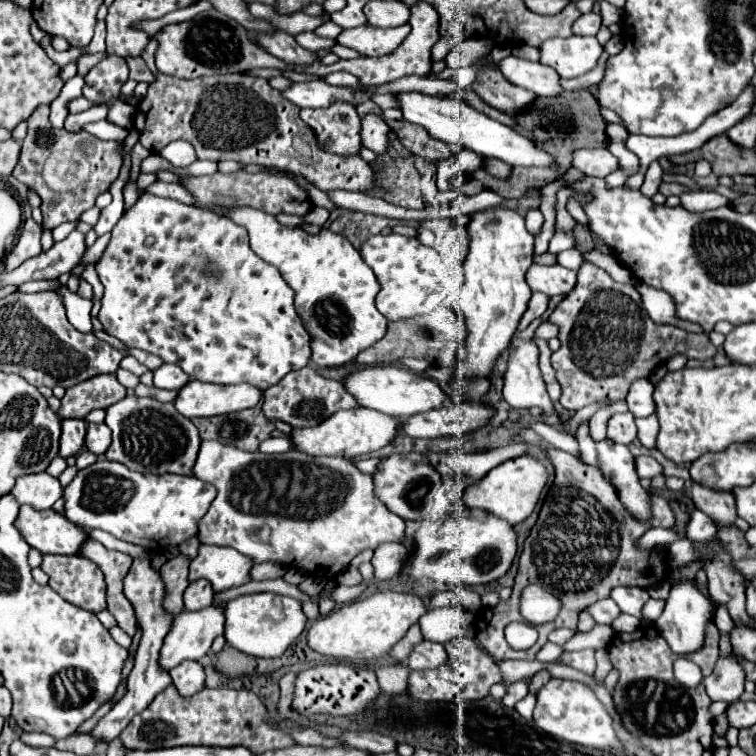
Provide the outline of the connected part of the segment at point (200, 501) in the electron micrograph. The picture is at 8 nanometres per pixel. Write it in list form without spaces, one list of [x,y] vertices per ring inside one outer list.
[[[98,459],[94,465],[78,471],[74,481],[64,489],[64,515],[84,529],[102,529],[122,541],[154,551],[154,543],[164,549],[194,537],[198,533],[196,525],[206,515],[214,497],[216,489],[196,477],[142,475],[120,463]]]

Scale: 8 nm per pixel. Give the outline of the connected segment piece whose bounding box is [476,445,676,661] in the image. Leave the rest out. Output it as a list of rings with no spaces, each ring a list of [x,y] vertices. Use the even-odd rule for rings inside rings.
[[[544,445],[544,449],[548,451],[548,457],[556,467],[556,479],[544,499],[536,525],[532,527],[528,539],[524,541],[512,597],[504,605],[484,609],[476,619],[476,639],[496,661],[504,659],[532,661],[534,655],[540,651],[540,647],[548,641],[550,631],[560,627],[576,629],[580,609],[598,599],[610,597],[610,589],[618,585],[648,589],[650,585],[664,581],[670,573],[664,549],[640,547],[640,537],[648,529],[652,527],[672,529],[676,525],[676,515],[664,497],[648,491],[650,501],[654,501],[654,517],[650,517],[650,521],[642,525],[642,521],[634,521],[634,517],[626,513],[622,501],[618,501],[614,485],[604,481],[602,471],[598,467],[584,465],[580,459],[550,445]],[[528,585],[540,585],[548,591],[556,589],[556,595],[560,595],[562,601],[562,609],[554,621],[536,625],[538,641],[530,649],[516,651],[506,643],[504,627],[510,621],[522,621],[520,595]]]

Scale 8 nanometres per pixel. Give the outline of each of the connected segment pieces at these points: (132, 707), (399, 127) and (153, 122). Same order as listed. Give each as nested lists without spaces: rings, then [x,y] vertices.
[[[136,557],[134,563],[132,563],[132,569],[130,573],[126,575],[124,579],[124,595],[130,599],[130,603],[134,605],[134,611],[136,611],[136,617],[138,617],[138,623],[142,627],[142,639],[140,639],[140,645],[138,645],[138,651],[136,651],[136,663],[134,663],[134,669],[130,671],[128,675],[128,685],[126,685],[126,695],[94,725],[94,729],[90,731],[90,735],[96,739],[96,741],[102,741],[102,743],[108,743],[112,739],[116,739],[122,729],[130,723],[130,719],[144,711],[146,705],[150,705],[150,701],[154,699],[154,695],[162,689],[166,689],[168,685],[172,685],[170,681],[170,675],[166,669],[160,667],[158,663],[158,657],[160,657],[160,647],[162,647],[162,641],[166,637],[166,633],[170,631],[170,625],[172,625],[172,619],[174,615],[166,613],[162,609],[162,599],[164,599],[164,583],[160,579],[160,573],[154,571],[150,567],[150,559],[148,557]]]
[[[386,121],[388,127],[400,137],[402,145],[406,145],[406,149],[414,155],[414,157],[422,157],[426,163],[440,163],[442,159],[448,159],[450,155],[456,155],[460,151],[464,151],[460,145],[446,145],[434,137],[430,137],[426,133],[426,129],[408,123],[408,121]]]
[[[150,41],[140,55],[146,61],[146,65],[154,71],[156,81],[150,85],[148,97],[144,97],[138,103],[136,117],[134,117],[134,127],[140,131],[140,143],[148,151],[158,151],[170,141],[184,139],[196,149],[198,159],[220,163],[232,157],[246,157],[240,163],[258,163],[258,165],[270,165],[270,167],[292,171],[296,175],[306,177],[320,191],[332,191],[332,189],[366,191],[374,187],[374,173],[368,167],[368,163],[362,157],[338,157],[336,153],[326,153],[324,149],[320,149],[318,139],[314,137],[314,131],[300,119],[298,115],[300,109],[294,107],[290,101],[286,101],[276,89],[272,89],[266,79],[248,77],[242,73],[212,75],[212,77],[202,77],[194,81],[166,77],[154,67],[154,53],[156,53],[156,43]]]

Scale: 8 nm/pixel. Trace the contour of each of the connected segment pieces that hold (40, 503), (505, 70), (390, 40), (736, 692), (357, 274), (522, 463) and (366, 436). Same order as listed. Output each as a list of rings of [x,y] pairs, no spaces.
[[[34,473],[18,477],[10,493],[16,497],[16,501],[20,501],[20,505],[50,509],[62,497],[62,485],[56,477],[50,477],[48,473]]]
[[[508,55],[498,63],[498,69],[510,83],[530,89],[536,95],[554,97],[562,93],[562,87],[558,83],[558,73],[542,63],[532,63],[532,61]]]
[[[362,25],[356,29],[344,29],[336,39],[340,45],[346,45],[358,51],[364,57],[382,57],[392,53],[410,33],[410,25],[394,29],[378,29],[372,25]]]
[[[732,653],[730,657],[720,657],[714,671],[704,679],[706,691],[712,701],[738,701],[744,693],[744,667],[740,665],[738,657]]]
[[[216,207],[212,211],[244,225],[254,253],[266,263],[278,267],[284,281],[296,291],[296,311],[300,311],[300,319],[312,335],[312,361],[316,365],[346,365],[386,333],[388,319],[376,309],[376,295],[380,289],[378,279],[362,261],[360,251],[354,249],[346,237],[328,229],[322,229],[318,235],[310,235],[304,229],[284,227],[276,217],[252,207],[230,211]]]
[[[522,455],[522,457],[516,457],[516,459],[504,461],[502,465],[494,467],[484,479],[466,487],[462,499],[464,499],[466,507],[486,509],[486,511],[506,519],[508,523],[516,525],[516,523],[522,523],[526,517],[530,517],[530,513],[534,511],[546,483],[548,483],[546,467],[536,457]]]
[[[358,407],[352,411],[338,411],[330,419],[322,421],[318,427],[294,429],[292,441],[296,449],[310,455],[342,455],[342,457],[354,459],[388,445],[394,439],[394,435],[398,435],[400,425],[402,425],[402,419],[398,417],[390,417],[372,409]]]

